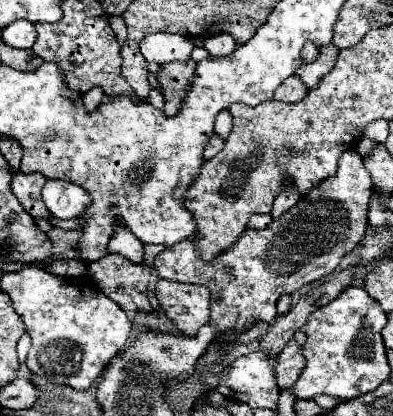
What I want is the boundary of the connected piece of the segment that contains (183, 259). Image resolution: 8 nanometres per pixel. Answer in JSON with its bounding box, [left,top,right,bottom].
[154,150,374,376]

